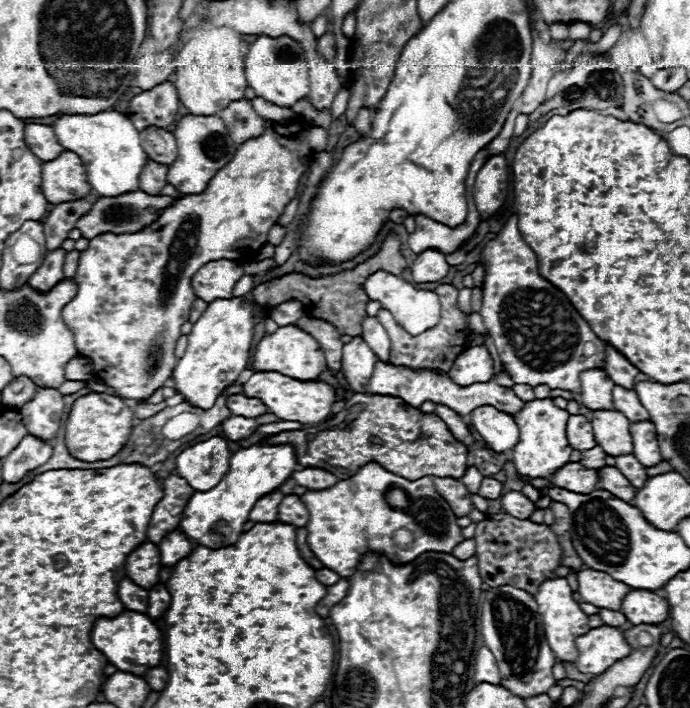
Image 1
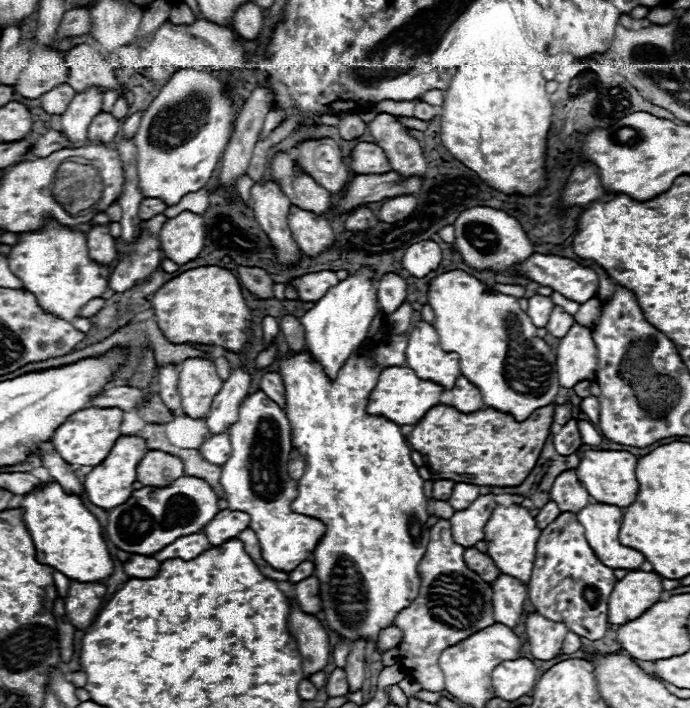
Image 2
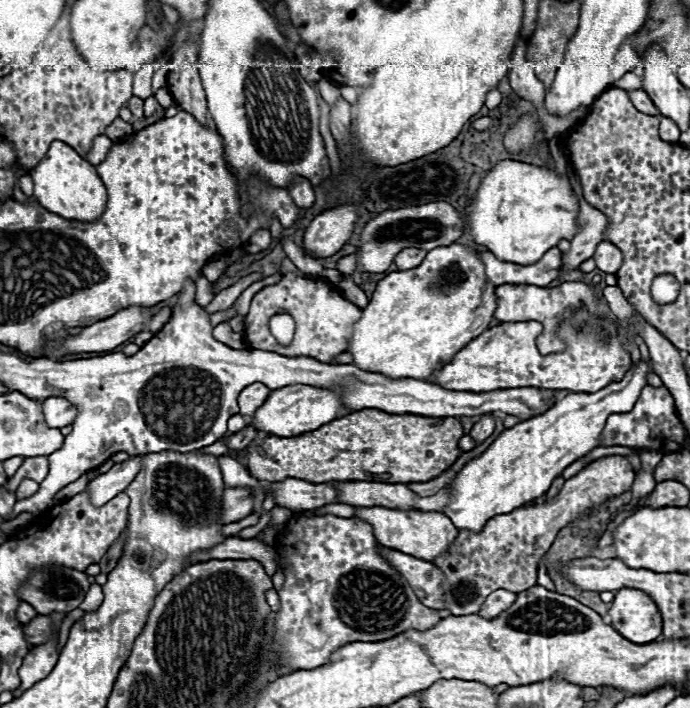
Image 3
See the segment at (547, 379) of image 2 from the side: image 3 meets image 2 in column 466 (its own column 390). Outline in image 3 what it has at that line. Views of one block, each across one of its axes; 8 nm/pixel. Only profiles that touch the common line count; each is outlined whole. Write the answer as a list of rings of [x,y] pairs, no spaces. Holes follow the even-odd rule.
[[[462,244],[432,248],[420,266],[404,272],[388,272],[378,282],[372,300],[362,308],[362,316],[352,324],[346,352],[352,354],[352,364],[366,372],[378,372],[386,378],[434,380],[434,370],[446,366],[456,352],[488,330],[496,308],[494,288],[496,286],[484,282],[484,264],[476,258],[476,250]]]

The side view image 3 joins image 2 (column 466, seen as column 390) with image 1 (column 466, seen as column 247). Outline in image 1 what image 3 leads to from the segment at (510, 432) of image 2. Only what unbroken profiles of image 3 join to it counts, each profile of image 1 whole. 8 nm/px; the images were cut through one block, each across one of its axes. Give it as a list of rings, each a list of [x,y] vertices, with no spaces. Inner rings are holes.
[[[354,394],[346,408],[332,418],[304,430],[288,430],[262,438],[268,444],[290,444],[304,468],[322,468],[340,480],[352,478],[362,466],[378,462],[386,470],[418,480],[422,476],[462,478],[468,464],[468,448],[458,442],[436,414],[422,414],[400,398],[378,394]]]

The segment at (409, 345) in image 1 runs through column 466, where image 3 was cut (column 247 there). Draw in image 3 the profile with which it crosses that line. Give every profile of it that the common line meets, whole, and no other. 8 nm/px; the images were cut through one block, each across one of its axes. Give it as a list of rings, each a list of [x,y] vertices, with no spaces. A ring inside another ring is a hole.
[[[284,274],[280,282],[272,284],[272,286],[264,286],[252,300],[252,306],[250,306],[250,312],[246,314],[246,340],[248,340],[248,348],[254,348],[254,350],[268,350],[268,352],[276,352],[276,354],[284,354],[284,356],[310,356],[310,358],[316,358],[320,362],[328,362],[328,364],[334,364],[332,358],[342,354],[348,346],[348,334],[352,334],[352,322],[356,322],[356,318],[360,318],[360,308],[354,306],[352,302],[348,302],[342,292],[326,282],[326,280],[306,280],[306,278],[300,278],[296,274]],[[280,310],[288,310],[288,314],[296,320],[296,334],[294,334],[294,340],[290,346],[280,346],[276,342],[276,338],[270,334],[268,330],[268,320],[278,314]]]

